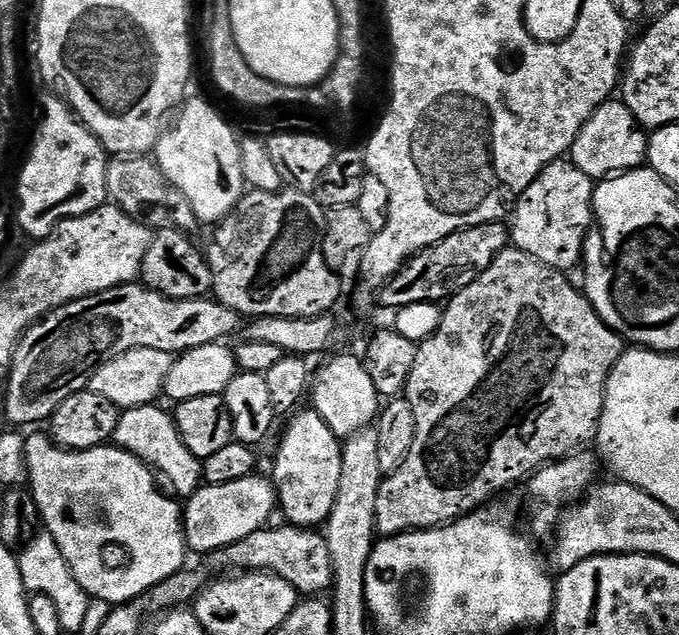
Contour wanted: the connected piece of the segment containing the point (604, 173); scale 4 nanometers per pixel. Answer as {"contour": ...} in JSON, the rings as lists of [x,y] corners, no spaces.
{"contour":[[[613,98],[605,102],[582,126],[578,138],[574,138],[570,153],[571,163],[575,164],[582,174],[586,174],[594,182],[622,172],[631,172],[641,167],[648,158],[649,133],[630,114],[630,110],[619,99]]]}

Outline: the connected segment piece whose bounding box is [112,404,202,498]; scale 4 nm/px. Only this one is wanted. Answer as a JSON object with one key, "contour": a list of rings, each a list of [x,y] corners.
{"contour":[[[156,404],[123,409],[112,440],[115,447],[137,456],[153,473],[160,475],[161,472],[172,483],[171,491],[177,497],[193,496],[202,487],[202,462],[188,449],[186,442],[182,442],[171,411],[163,412]]]}

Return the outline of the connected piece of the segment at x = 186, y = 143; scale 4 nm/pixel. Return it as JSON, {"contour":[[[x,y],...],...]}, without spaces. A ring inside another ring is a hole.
{"contour":[[[189,99],[187,103],[179,109],[180,117],[176,120],[176,125],[169,127],[160,137],[154,149],[154,159],[156,165],[170,178],[174,186],[182,190],[186,202],[194,210],[197,221],[216,220],[223,221],[224,217],[231,216],[237,204],[246,195],[246,185],[242,174],[242,158],[240,157],[240,140],[236,132],[216,113],[216,108],[212,104],[207,104],[204,100]]]}

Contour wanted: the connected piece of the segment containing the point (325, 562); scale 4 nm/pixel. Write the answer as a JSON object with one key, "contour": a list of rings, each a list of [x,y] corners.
{"contour":[[[287,522],[281,523],[281,528],[272,528],[273,526],[265,526],[260,528],[254,534],[250,534],[246,538],[242,538],[238,542],[234,542],[230,546],[220,548],[217,552],[207,553],[206,560],[208,564],[203,564],[203,559],[196,558],[196,561],[185,563],[179,572],[175,572],[170,576],[158,582],[156,586],[145,592],[142,600],[143,603],[153,604],[159,610],[176,610],[187,602],[195,601],[196,597],[204,591],[213,574],[224,574],[229,570],[243,570],[244,572],[272,572],[278,578],[282,578],[286,582],[290,582],[290,586],[296,588],[297,593],[303,594],[305,597],[312,598],[317,594],[324,594],[331,589],[332,586],[332,559],[330,558],[330,550],[328,544],[324,540],[324,532],[316,528],[297,528],[295,524]]]}

